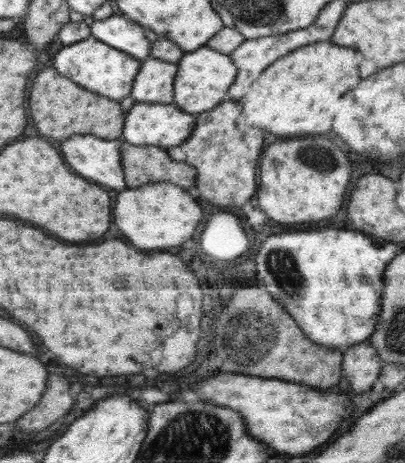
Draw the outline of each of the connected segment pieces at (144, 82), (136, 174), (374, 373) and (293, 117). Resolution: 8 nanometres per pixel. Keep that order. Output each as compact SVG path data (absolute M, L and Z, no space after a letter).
M146 58L144 72L140 72L140 80L136 80L136 88L132 86L130 98L140 103L172 103L176 74L177 63Z
M122 142L123 171L127 188L140 188L156 182L170 182L195 194L196 168L176 162L158 146L134 146Z
M368 341L360 342L356 348L347 349L342 354L342 377L348 380L354 394L364 394L378 380L384 363Z
M314 42L310 46L296 48L276 64L268 66L248 94L241 98L242 114L238 116L238 128L258 126L276 136L302 136L322 134L332 128L332 118L338 110L342 94L350 92L358 82L358 64L362 56L350 48L336 44Z

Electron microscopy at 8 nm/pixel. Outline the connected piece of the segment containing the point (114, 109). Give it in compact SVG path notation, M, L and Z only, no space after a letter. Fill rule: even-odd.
M54 68L42 70L32 82L32 118L40 134L64 142L76 134L90 134L102 139L121 138L122 128L126 126L124 114L116 100L100 96L99 93L82 88L75 81L60 76Z

